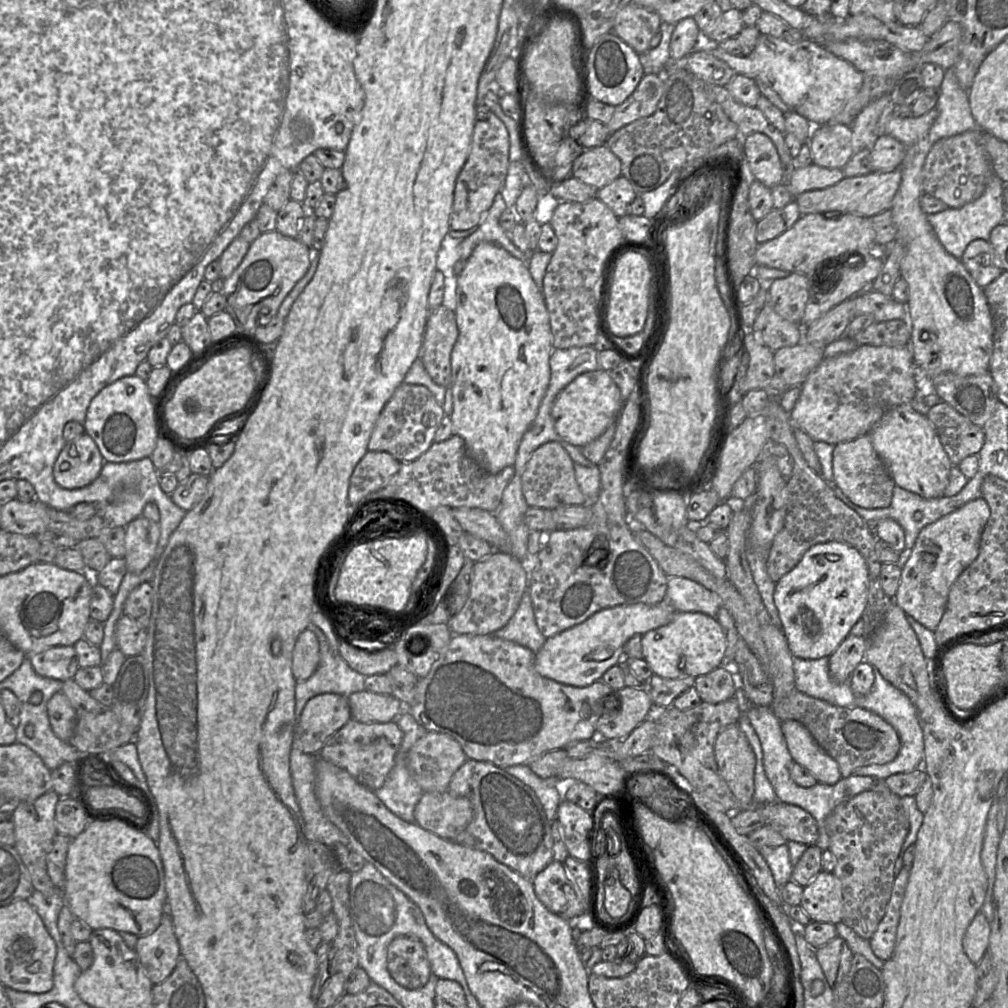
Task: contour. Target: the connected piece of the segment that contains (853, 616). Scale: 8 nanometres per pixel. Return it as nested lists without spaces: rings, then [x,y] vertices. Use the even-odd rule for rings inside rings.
[[[838,541],[810,547],[799,563],[776,582],[774,603],[793,657],[831,656],[861,619],[868,597],[868,568],[854,547]]]

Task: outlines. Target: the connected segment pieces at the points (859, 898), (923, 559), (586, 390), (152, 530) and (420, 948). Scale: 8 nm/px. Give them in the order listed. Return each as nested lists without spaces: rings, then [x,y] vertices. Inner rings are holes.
[[[889,789],[864,791],[836,806],[826,819],[828,849],[836,858],[832,873],[842,885],[842,923],[866,940],[873,936],[886,912],[894,884],[894,866],[909,829],[901,798]]]
[[[977,498],[958,510],[925,526],[907,560],[903,560],[900,584],[894,602],[918,623],[935,631],[946,610],[950,588],[979,554],[982,532],[990,517],[985,499]]]
[[[600,369],[578,375],[556,396],[551,415],[556,432],[568,443],[582,447],[605,432],[618,417],[624,402],[608,372]]]
[[[143,515],[125,527],[125,555],[127,571],[139,574],[153,560],[160,537],[159,522]]]
[[[398,936],[391,941],[387,968],[398,984],[410,990],[423,987],[432,974],[423,943],[409,936]]]

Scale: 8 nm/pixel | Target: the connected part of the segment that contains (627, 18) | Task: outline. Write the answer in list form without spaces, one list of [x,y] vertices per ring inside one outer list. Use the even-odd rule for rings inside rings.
[[[627,4],[614,20],[613,32],[638,54],[650,50],[650,41],[662,21],[654,9]]]

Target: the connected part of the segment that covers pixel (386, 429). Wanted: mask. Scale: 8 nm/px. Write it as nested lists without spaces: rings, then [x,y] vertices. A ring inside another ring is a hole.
[[[403,382],[383,408],[371,434],[368,449],[388,452],[401,463],[414,461],[434,442],[443,416],[443,407],[426,386]]]

